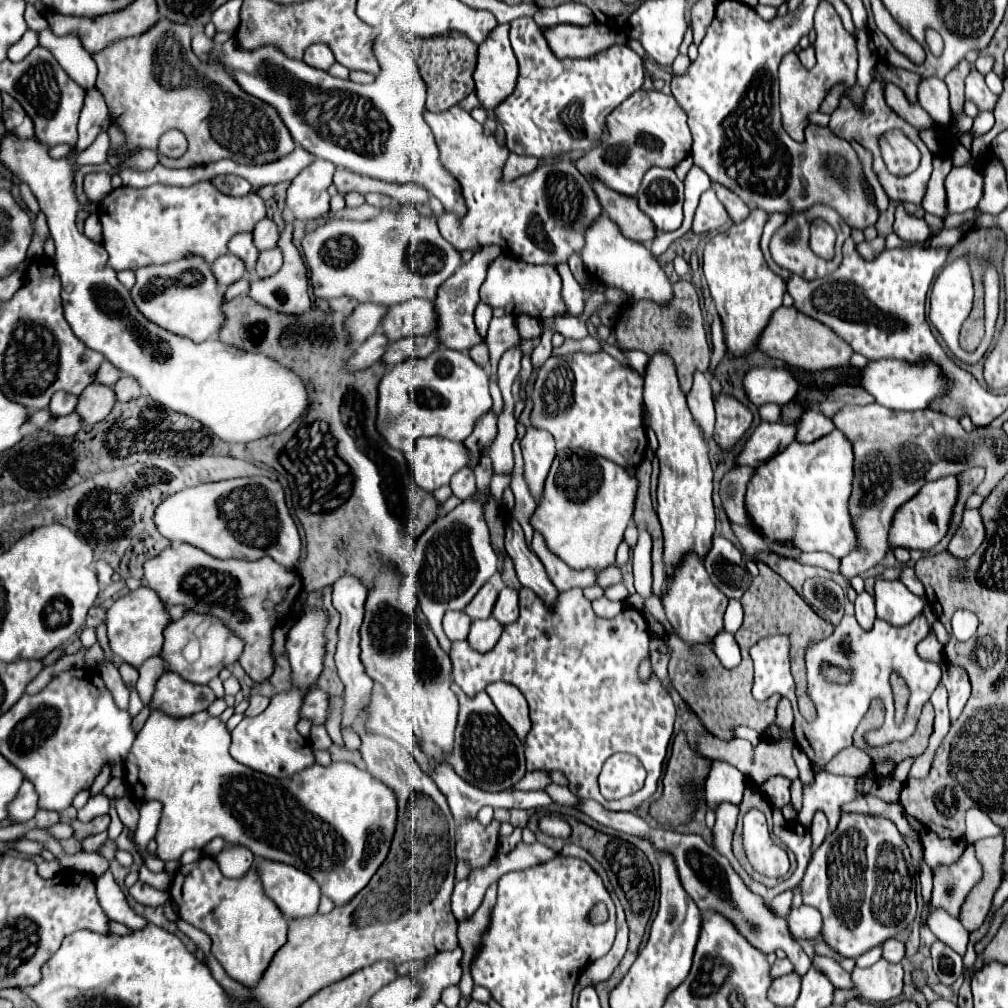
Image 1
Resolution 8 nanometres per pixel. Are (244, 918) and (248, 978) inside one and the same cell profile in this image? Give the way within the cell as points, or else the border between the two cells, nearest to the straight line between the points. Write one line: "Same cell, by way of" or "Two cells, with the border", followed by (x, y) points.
Same cell, by way of (253, 968)

